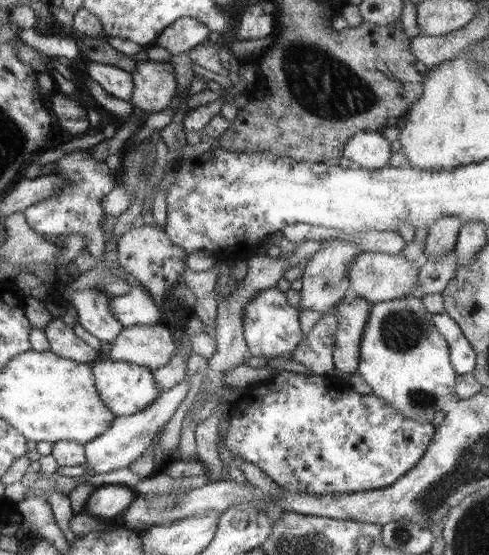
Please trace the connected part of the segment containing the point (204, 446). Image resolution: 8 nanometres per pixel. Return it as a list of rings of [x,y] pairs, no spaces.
[[[218,405],[212,410],[211,415],[195,428],[196,459],[204,464],[210,481],[222,480],[223,462],[218,454],[219,409]]]

